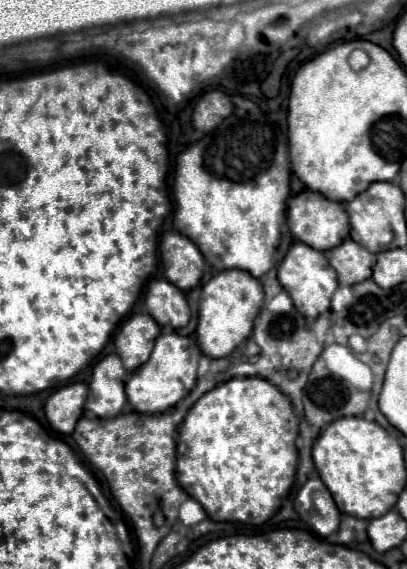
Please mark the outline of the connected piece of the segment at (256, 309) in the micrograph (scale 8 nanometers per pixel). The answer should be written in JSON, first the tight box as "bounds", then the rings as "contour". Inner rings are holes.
{"bounds":[198,269,264,359],"contour":[[[228,269],[218,275],[214,275],[201,289],[200,295],[200,319],[198,319],[198,343],[204,355],[220,359],[230,355],[240,341],[244,341],[250,331],[256,315],[260,313],[264,303],[264,289],[262,283],[248,275],[248,271],[240,269]]]}

